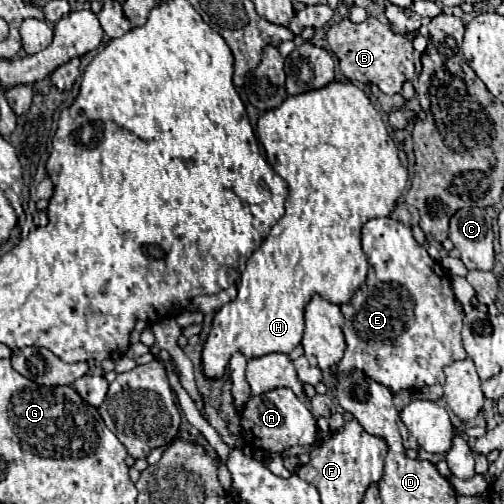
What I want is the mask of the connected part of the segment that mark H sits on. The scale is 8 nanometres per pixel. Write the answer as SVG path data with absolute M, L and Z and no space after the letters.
M332 82L332 84L328 84L328 86L324 86L320 90L304 92L304 94L298 94L298 96L288 96L278 108L272 108L264 116L260 116L260 120L258 120L258 140L260 140L260 144L262 144L262 148L266 152L266 160L270 162L270 166L288 184L286 212L274 224L274 228L270 230L270 234L266 236L262 246L250 256L250 260L246 264L246 270L242 272L242 278L240 278L240 288L238 288L236 300L232 300L226 306L222 306L220 312L216 312L216 316L212 320L212 330L210 330L210 334L208 334L206 342L204 342L204 348L202 348L202 374L206 378L210 378L210 380L218 380L218 378L226 376L226 366L228 366L228 362L230 362L234 352L242 352L248 360L264 356L264 354L272 354L272 352L284 352L284 354L292 352L302 342L302 334L304 334L304 308L306 308L306 304L310 302L310 298L314 294L320 294L322 298L326 298L328 302L334 302L338 306L348 302L354 296L354 292L362 286L362 282L366 280L366 272L368 272L368 260L366 260L366 254L362 252L362 246L360 246L360 228L362 228L364 222L368 222L372 218L390 216L390 212L396 206L396 200L402 196L402 192L406 188L406 182L408 182L408 160L406 160L406 154L390 138L390 134L388 134L380 114L374 110L374 106L368 100L368 96L360 88L356 88L352 82Z

